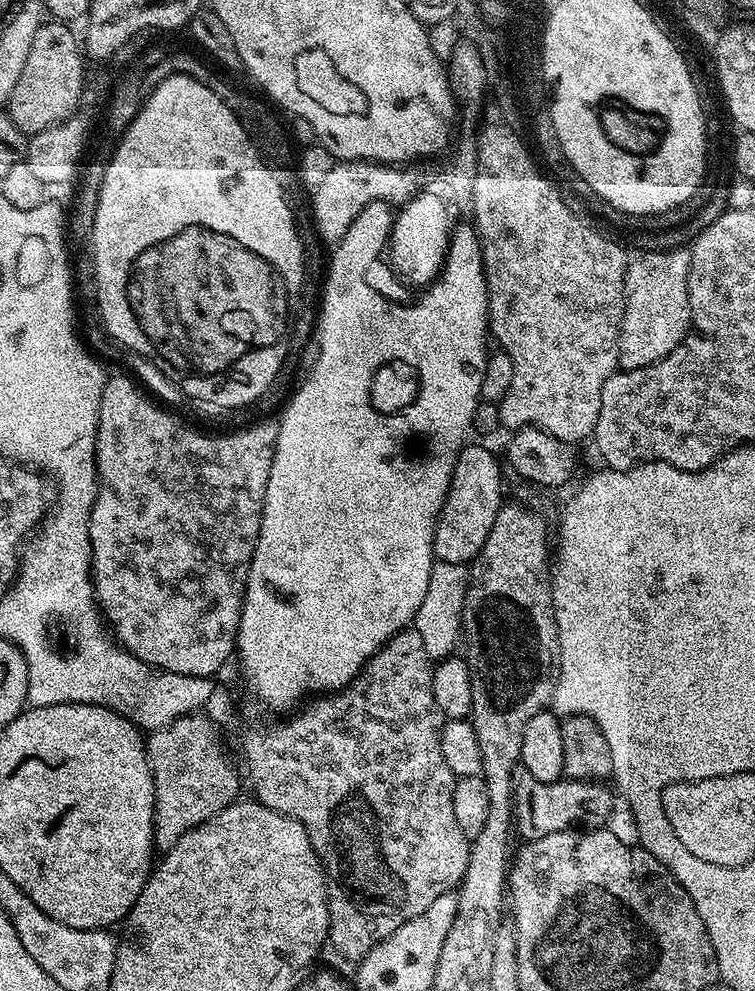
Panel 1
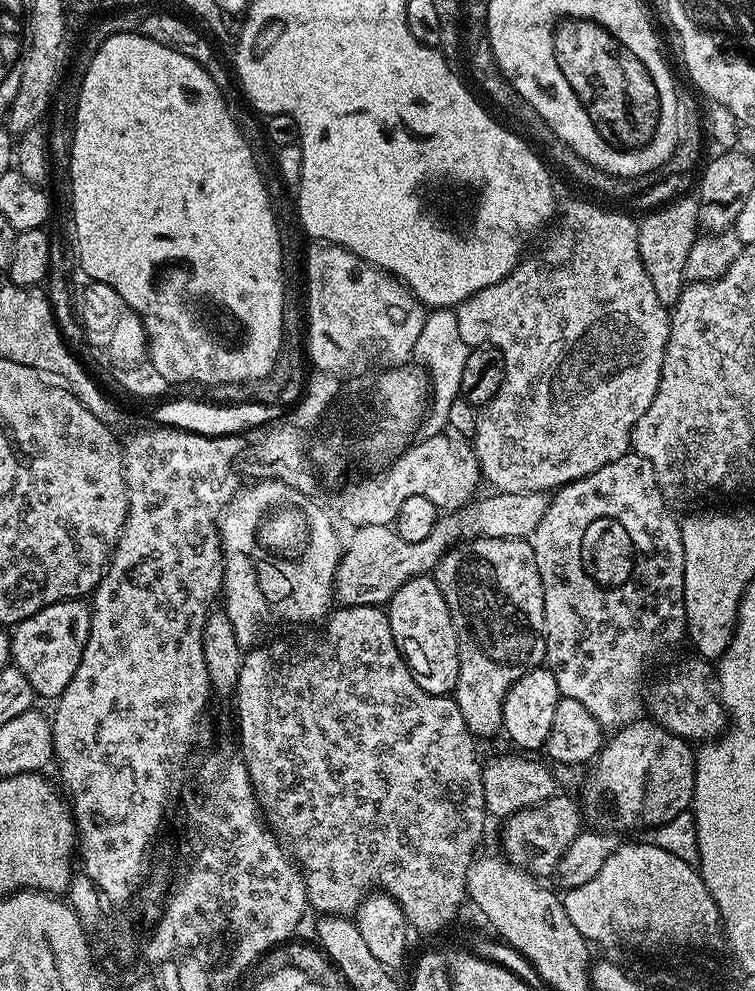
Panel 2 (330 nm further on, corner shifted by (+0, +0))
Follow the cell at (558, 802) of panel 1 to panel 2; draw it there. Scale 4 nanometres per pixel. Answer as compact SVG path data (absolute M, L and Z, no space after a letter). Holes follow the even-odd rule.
M641 718L625 728L615 729L616 736L607 741L594 763L587 769L588 777L584 780L584 789L578 795L578 804L582 816L593 829L601 832L621 834L636 823L659 826L677 818L692 807L694 778L696 777L696 754L693 745L682 737L676 736L650 718Z

